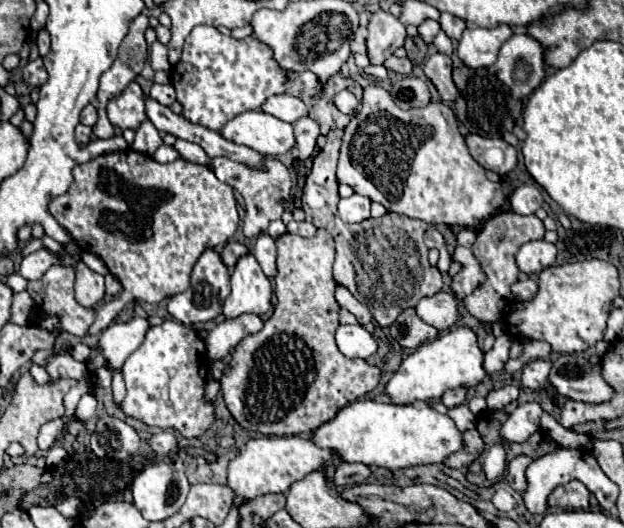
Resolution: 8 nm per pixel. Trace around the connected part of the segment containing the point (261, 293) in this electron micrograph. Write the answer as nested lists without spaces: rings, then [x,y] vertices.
[[[253,253],[243,255],[231,273],[231,293],[223,303],[223,315],[233,319],[241,313],[263,315],[271,309],[271,283],[257,265]]]

